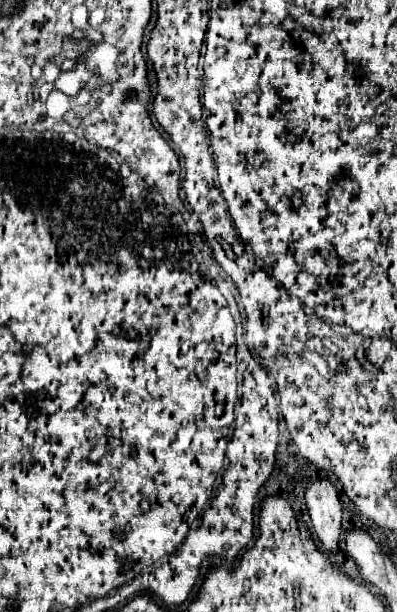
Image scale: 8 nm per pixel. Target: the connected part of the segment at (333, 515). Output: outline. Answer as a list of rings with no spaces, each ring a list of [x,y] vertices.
[[[328,479],[308,481],[304,499],[306,499],[306,507],[318,539],[330,553],[338,553],[342,505],[340,505],[336,487]]]

